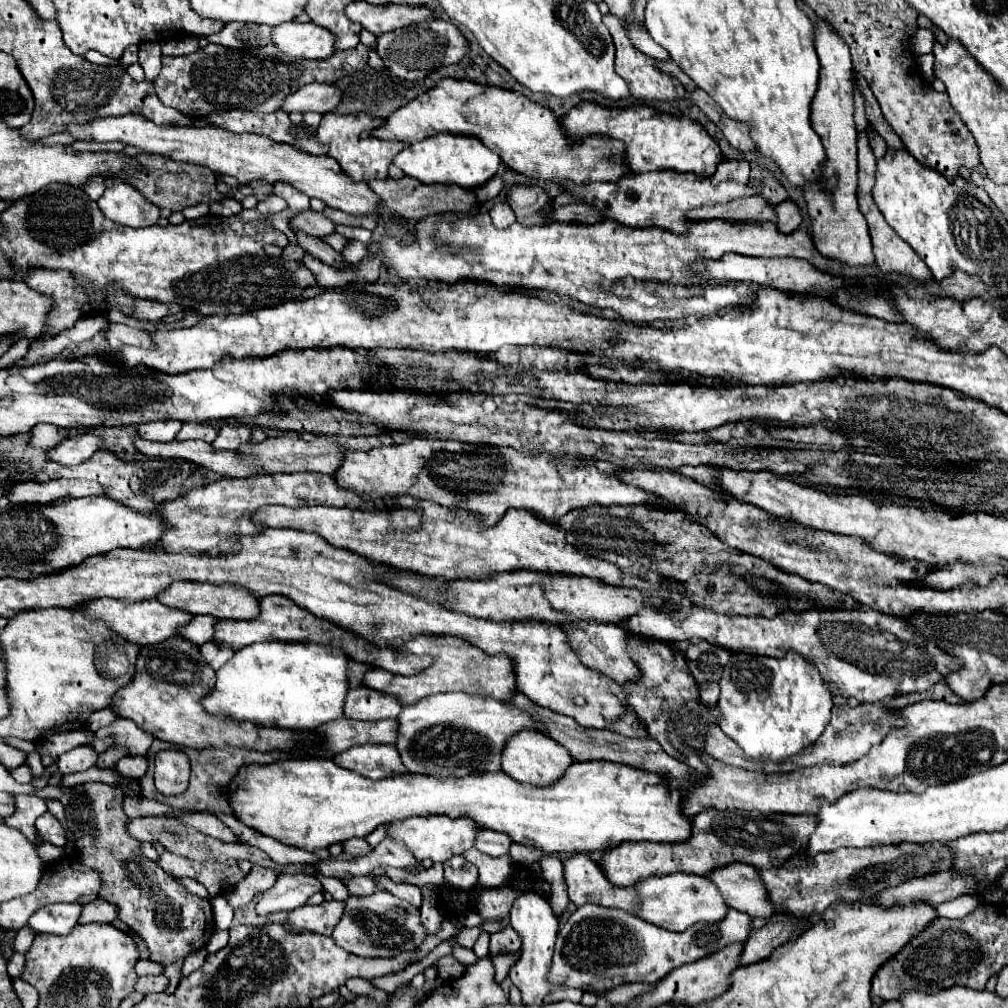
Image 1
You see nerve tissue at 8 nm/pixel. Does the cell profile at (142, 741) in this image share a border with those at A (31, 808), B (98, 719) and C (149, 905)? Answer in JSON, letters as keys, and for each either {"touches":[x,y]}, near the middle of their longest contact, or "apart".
{"A":"apart","B":{"touches":[105,725]},"C":"apart"}

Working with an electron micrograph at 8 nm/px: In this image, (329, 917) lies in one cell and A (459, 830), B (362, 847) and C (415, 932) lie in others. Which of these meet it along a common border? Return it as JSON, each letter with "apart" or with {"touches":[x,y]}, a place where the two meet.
{"A":"apart","B":"apart","C":{"touches":[340,918]}}

